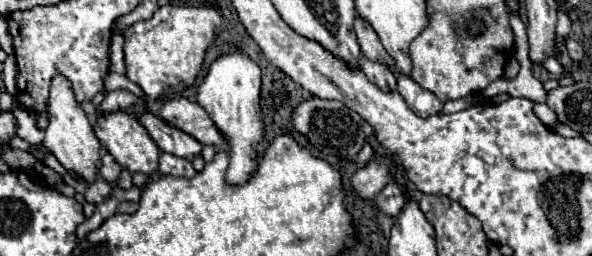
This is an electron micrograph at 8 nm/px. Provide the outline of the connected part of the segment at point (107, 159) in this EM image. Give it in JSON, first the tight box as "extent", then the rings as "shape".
{"extent":[101,148,121,184],"shape":[[[101,148],[101,152],[103,152],[103,166],[101,166],[101,178],[105,180],[105,182],[109,182],[109,184],[117,184],[119,182],[119,176],[121,176],[121,166],[113,160],[113,156],[105,150],[105,148]]]}

